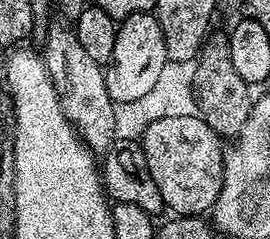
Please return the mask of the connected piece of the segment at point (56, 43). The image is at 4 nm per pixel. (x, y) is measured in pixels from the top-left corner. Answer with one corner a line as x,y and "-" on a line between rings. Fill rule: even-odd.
57,21
52,24
44,41
42,56
47,73
54,83
55,93
59,97
60,106
76,132
94,153
103,153
112,145
117,136
115,102
106,91
103,66
83,50
73,28

